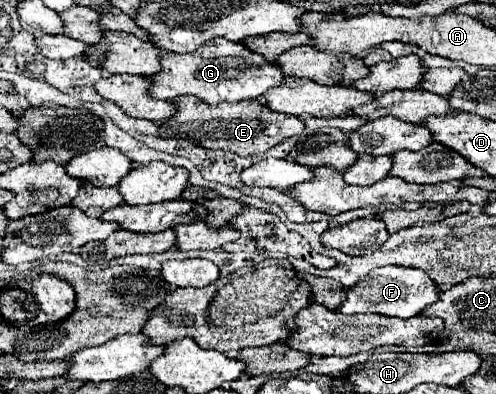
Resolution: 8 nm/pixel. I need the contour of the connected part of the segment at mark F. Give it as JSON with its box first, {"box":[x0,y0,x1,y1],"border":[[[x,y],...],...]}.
{"box":[339,266,439,318],"border":[[[383,266],[375,268],[369,276],[359,280],[353,288],[347,290],[347,298],[339,306],[341,314],[381,314],[393,318],[411,318],[417,316],[425,306],[437,302],[439,288],[431,278],[419,268],[401,268],[401,266]]]}

